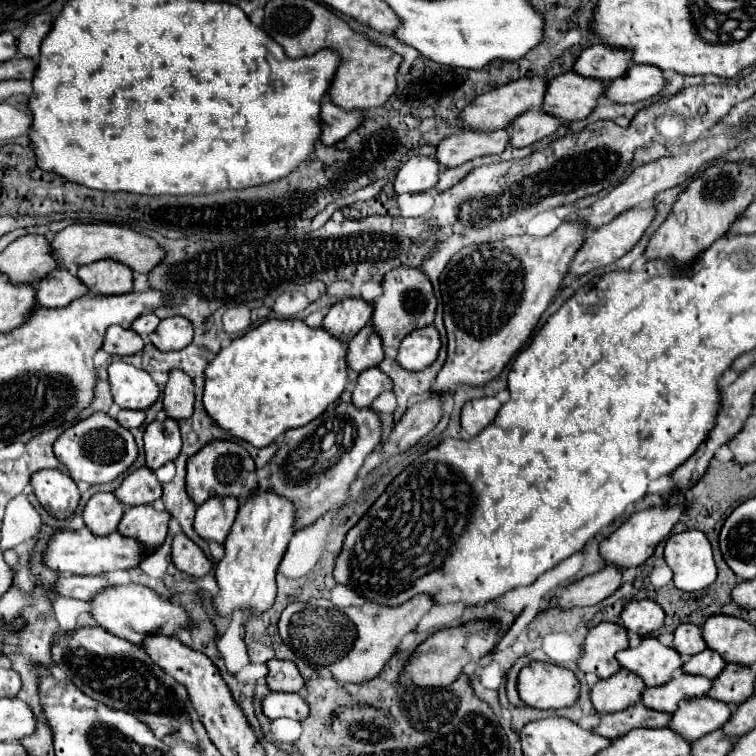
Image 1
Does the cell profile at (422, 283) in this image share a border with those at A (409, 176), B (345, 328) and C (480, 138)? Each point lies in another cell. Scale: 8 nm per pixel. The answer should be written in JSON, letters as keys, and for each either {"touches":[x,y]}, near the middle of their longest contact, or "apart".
{"A":"apart","B":{"touches":[372,313]},"C":"apart"}

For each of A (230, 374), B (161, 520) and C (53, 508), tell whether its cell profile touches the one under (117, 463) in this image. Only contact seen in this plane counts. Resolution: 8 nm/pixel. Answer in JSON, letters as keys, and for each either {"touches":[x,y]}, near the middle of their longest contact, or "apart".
{"A":"apart","B":"apart","C":{"touches":[72,478]}}

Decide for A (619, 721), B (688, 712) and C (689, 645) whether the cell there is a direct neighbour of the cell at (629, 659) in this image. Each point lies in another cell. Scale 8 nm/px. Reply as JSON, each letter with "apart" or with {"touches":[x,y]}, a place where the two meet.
{"A":"apart","B":"apart","C":{"touches":[676,650]}}

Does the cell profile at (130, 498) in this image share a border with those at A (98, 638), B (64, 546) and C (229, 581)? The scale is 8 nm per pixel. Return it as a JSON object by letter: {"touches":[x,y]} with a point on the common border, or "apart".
{"A":"apart","B":"apart","C":"apart"}

